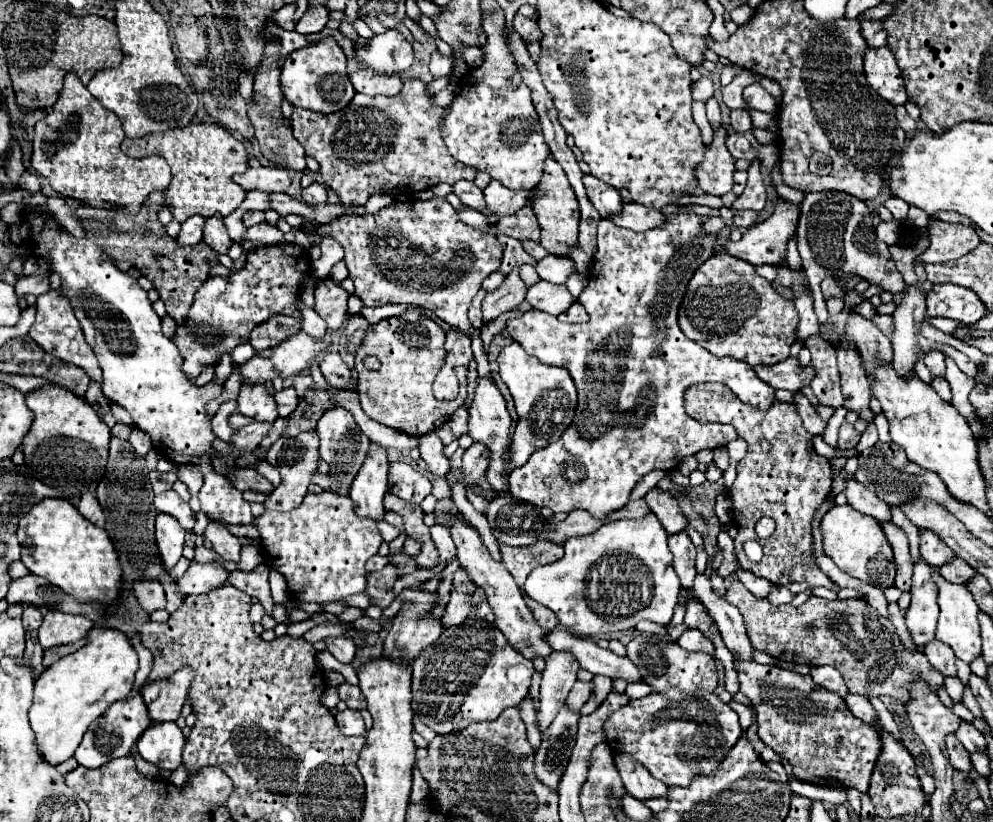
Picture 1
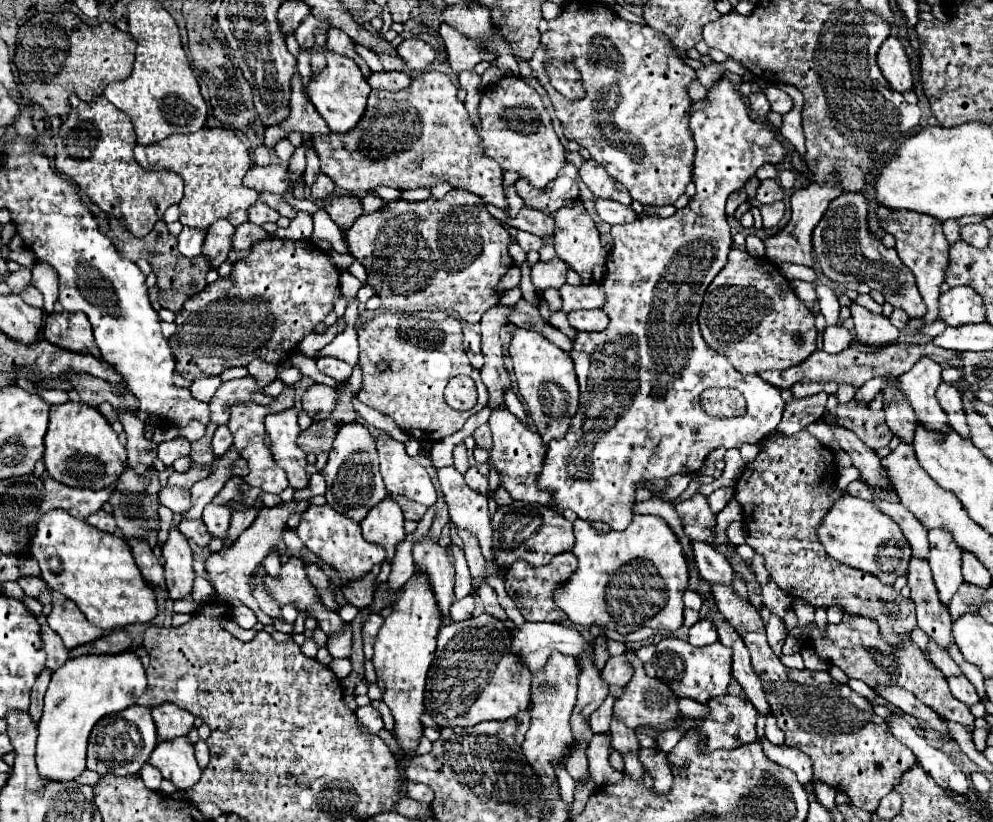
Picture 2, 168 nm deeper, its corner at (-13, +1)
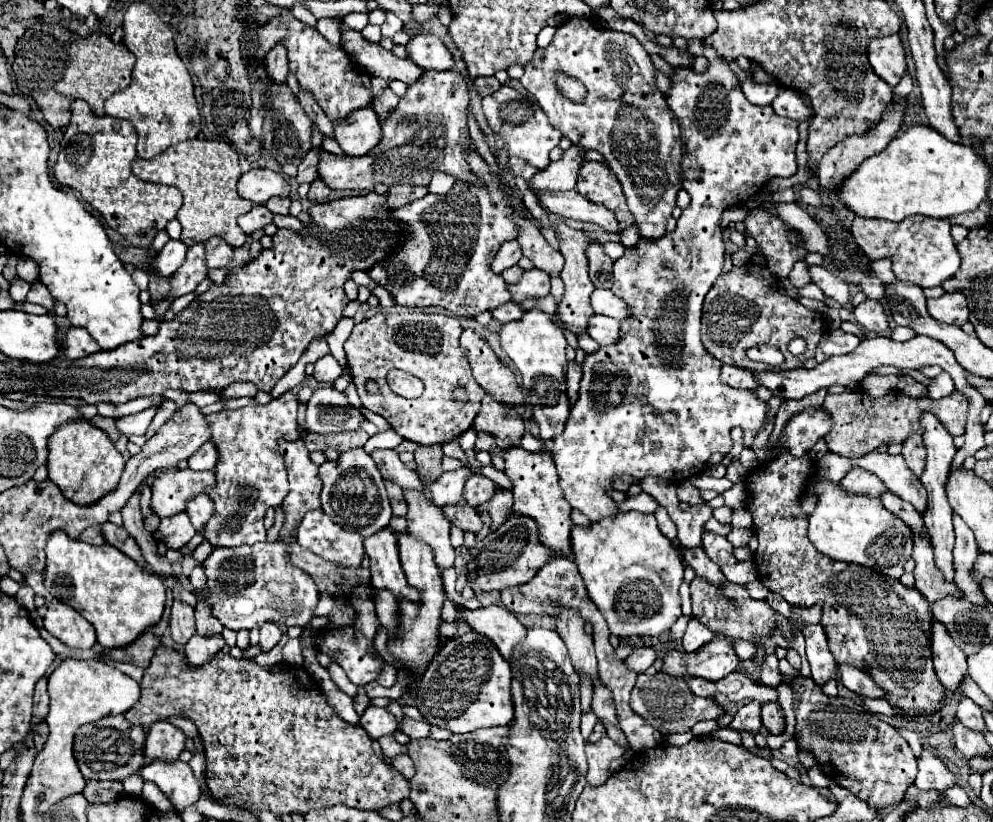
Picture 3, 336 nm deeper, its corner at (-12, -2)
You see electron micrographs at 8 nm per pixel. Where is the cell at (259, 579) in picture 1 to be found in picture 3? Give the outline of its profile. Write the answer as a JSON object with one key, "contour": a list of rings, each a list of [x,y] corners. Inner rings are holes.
{"contour":[[[272,623],[264,625],[264,629],[260,629],[260,649],[268,653],[272,647],[278,645],[280,637],[282,637],[282,631],[278,625],[272,625]]]}

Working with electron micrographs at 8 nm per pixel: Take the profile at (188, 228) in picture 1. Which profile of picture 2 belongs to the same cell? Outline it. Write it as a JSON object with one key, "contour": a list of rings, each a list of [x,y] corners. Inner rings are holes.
{"contour":[[[183,228],[183,232],[177,236],[181,254],[187,258],[199,256],[203,250],[205,234],[207,234],[207,228]]]}

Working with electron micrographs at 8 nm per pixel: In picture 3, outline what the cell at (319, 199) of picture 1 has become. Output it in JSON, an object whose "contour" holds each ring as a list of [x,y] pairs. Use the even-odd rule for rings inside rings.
{"contour":[[[319,177],[310,184],[308,199],[314,202],[325,202],[331,189]]]}

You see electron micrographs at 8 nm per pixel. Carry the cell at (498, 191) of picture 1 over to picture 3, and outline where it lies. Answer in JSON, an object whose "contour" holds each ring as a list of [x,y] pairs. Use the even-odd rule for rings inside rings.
{"contour":[[[572,145],[568,151],[564,151],[562,159],[556,163],[550,163],[548,169],[540,171],[538,177],[534,177],[530,183],[534,189],[552,189],[552,191],[570,191],[576,187],[578,167],[584,157],[584,149],[578,149]]]}

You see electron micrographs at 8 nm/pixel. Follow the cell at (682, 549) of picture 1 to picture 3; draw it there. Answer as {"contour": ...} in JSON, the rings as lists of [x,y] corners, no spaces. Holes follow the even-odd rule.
{"contour":[[[764,703],[764,709],[762,709],[762,725],[772,735],[782,735],[786,731],[784,713],[782,713],[782,709],[780,709],[778,703]]]}

